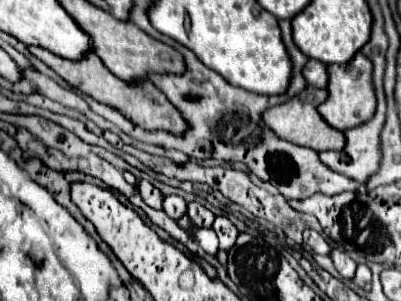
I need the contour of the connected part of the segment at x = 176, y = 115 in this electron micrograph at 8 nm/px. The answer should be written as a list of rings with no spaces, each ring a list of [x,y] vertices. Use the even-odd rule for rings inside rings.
[[[30,46],[30,52],[40,58],[44,64],[48,64],[56,74],[60,74],[72,88],[92,96],[94,100],[112,106],[116,110],[120,110],[130,122],[134,122],[136,126],[140,126],[142,130],[166,130],[174,136],[182,136],[188,132],[188,122],[184,122],[180,110],[176,110],[176,106],[172,106],[172,102],[168,102],[168,98],[152,84],[152,82],[136,82],[136,84],[126,84],[120,78],[116,78],[104,64],[102,60],[94,54],[88,52],[82,60],[78,62],[70,62],[64,60],[48,50],[40,50],[38,46]]]

